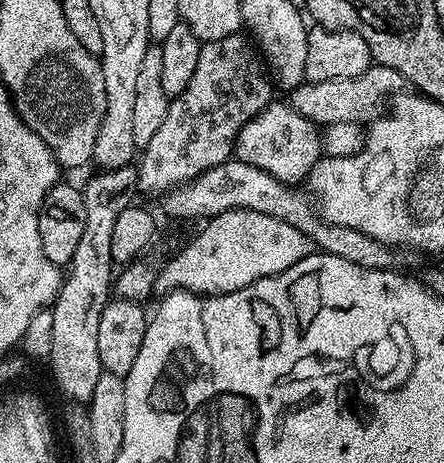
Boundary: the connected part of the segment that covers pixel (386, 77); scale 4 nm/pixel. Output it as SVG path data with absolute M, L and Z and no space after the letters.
M373 64L362 75L346 79L328 79L326 81L308 81L297 89L291 90L290 104L317 127L334 123L371 123L381 116L380 109L393 95L405 88L406 82L398 71L385 65Z

